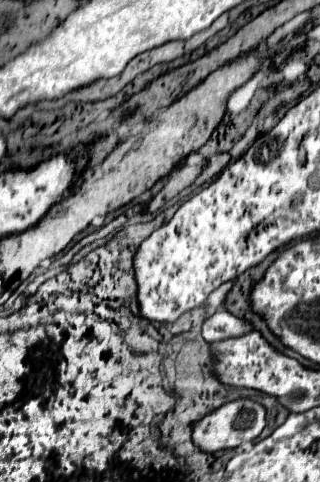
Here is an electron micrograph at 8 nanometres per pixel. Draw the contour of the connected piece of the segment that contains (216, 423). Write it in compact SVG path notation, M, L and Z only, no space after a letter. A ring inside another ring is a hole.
M240 397L236 401L226 401L218 409L214 409L214 411L206 413L204 417L200 417L198 421L194 421L192 423L192 441L200 451L214 453L214 451L232 449L246 441L256 439L264 427L266 427L266 409L248 397Z

